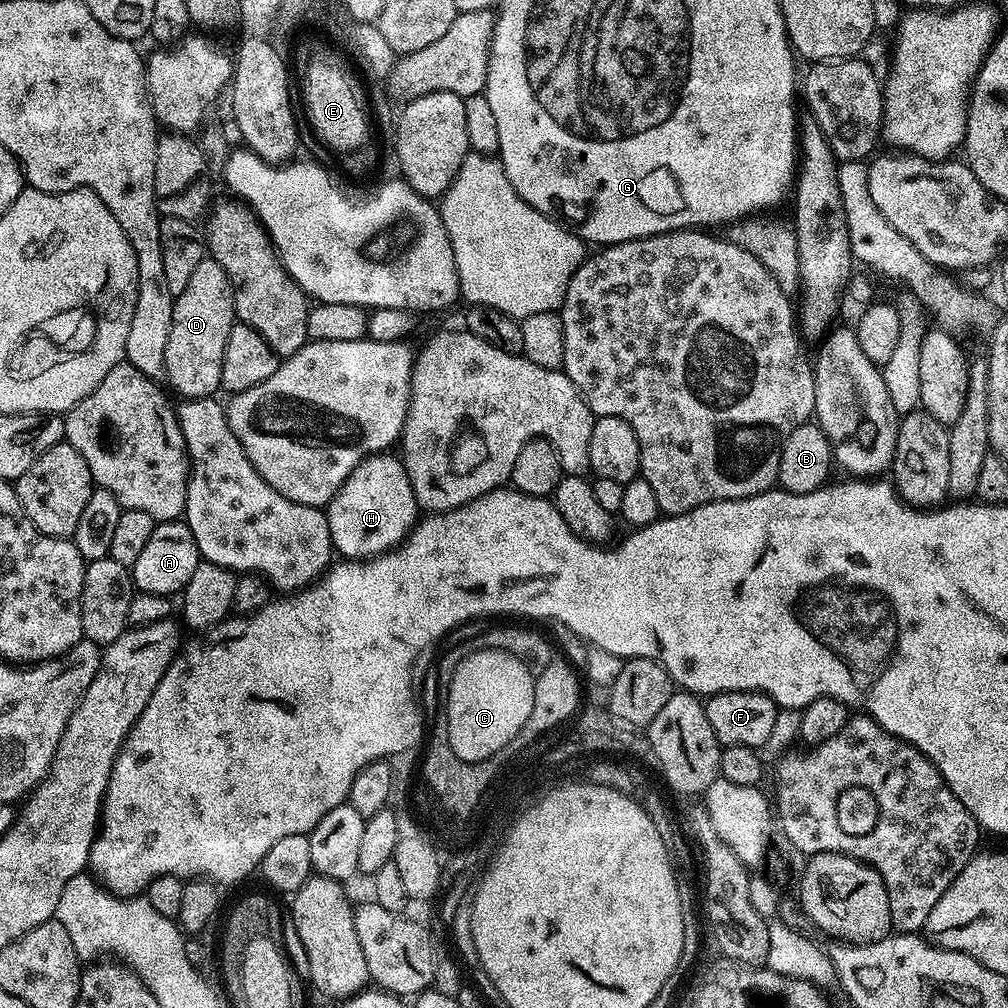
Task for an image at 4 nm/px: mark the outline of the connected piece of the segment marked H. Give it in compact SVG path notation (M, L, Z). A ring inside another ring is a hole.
M373 454L366 457L342 482L338 494L326 506L328 525L332 547L337 553L341 552L344 560L367 560L382 552L390 552L397 544L403 544L408 539L409 532L416 527L422 509L416 503L414 486L410 486L410 478L404 469L403 459L399 455Z

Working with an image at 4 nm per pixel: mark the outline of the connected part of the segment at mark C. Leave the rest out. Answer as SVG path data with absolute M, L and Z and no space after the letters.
M483 648L477 652L469 651L468 655L462 657L456 667L451 669L449 676L452 677L448 680L446 702L451 716L451 742L455 745L456 752L469 759L488 755L488 752L495 754L496 748L523 723L531 707L532 689L527 672L516 660L512 660L512 657L501 655L493 648Z

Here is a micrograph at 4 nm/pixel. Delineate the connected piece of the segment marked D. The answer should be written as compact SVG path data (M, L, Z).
M210 258L198 262L186 290L174 297L170 338L166 342L164 376L180 398L202 400L220 388L222 354L226 354L226 338L230 338L230 330L235 323L232 284L226 278L226 270Z

